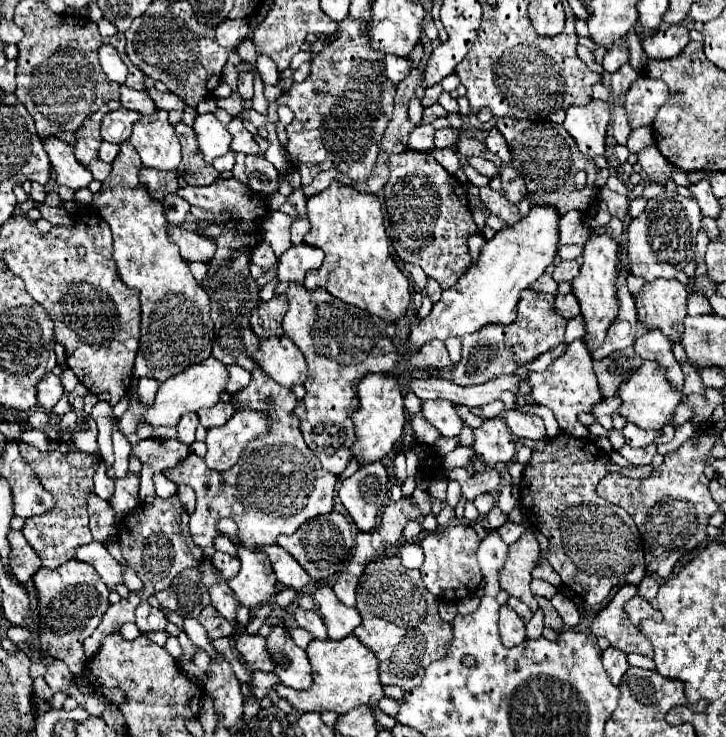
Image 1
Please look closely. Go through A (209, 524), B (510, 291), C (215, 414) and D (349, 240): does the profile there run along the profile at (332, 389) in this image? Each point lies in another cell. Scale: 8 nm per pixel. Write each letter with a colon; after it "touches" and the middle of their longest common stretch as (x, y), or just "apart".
A: touches (313, 452)
B: touches (425, 344)
C: apart
D: touches (344, 302)

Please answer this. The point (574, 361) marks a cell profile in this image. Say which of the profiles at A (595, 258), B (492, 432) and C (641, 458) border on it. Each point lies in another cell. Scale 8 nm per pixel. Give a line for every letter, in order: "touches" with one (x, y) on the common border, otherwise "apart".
A: touches (585, 345)
B: apart
C: apart

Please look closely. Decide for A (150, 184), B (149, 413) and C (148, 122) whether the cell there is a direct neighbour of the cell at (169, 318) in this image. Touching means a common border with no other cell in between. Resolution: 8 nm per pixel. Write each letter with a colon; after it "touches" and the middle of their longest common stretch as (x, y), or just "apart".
A: touches (145, 188)
B: touches (185, 368)
C: touches (136, 152)

